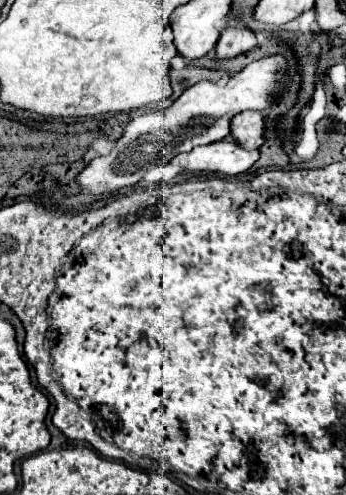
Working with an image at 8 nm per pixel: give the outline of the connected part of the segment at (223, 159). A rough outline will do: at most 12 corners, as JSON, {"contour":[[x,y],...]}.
{"contour":[[225,139],[171,159],[189,175],[235,177],[259,159]]}

